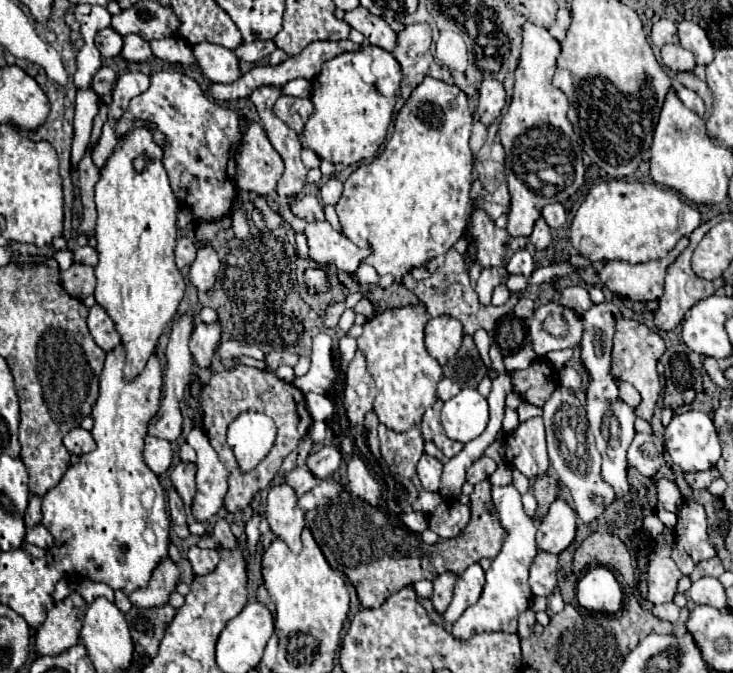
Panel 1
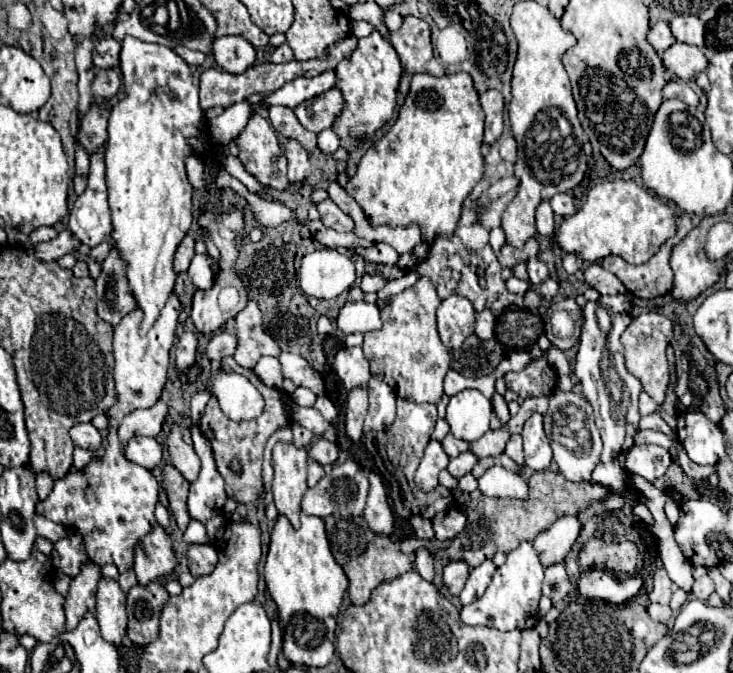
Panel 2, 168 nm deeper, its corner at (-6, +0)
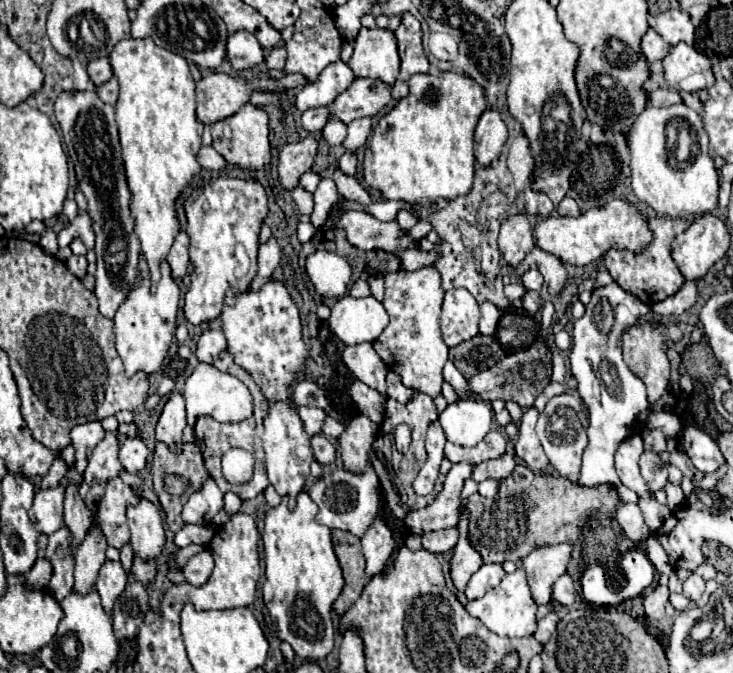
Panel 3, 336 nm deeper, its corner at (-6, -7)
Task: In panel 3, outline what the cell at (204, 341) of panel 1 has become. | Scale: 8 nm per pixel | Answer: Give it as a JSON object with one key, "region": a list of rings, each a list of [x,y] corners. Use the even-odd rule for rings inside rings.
{"region":[[[218,176],[210,184],[194,188],[184,200],[184,210],[188,218],[190,262],[194,266],[192,282],[184,296],[184,316],[192,324],[202,324],[220,316],[220,308],[232,294],[232,288],[248,288],[256,276],[258,232],[268,216],[268,198],[258,180]]]}

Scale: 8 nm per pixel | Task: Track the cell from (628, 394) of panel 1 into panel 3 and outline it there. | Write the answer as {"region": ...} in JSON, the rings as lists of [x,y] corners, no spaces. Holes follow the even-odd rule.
{"region":[[[652,412],[652,414],[648,416],[646,426],[648,426],[650,430],[652,430],[652,428],[662,430],[662,432],[664,432],[666,436],[670,436],[670,438],[680,436],[680,434],[682,434],[682,428],[684,428],[682,420],[680,420],[674,412]]]}

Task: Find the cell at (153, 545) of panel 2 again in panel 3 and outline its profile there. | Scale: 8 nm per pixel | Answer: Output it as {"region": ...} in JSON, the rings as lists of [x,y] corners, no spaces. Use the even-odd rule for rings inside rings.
{"region":[[[138,496],[138,504],[128,506],[126,518],[134,552],[140,552],[140,556],[158,558],[166,542],[158,506],[152,504],[146,496]]]}

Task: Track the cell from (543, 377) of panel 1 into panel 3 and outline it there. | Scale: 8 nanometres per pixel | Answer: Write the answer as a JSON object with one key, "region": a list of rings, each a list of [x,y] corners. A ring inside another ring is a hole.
{"region":[[[536,340],[528,348],[524,348],[520,352],[514,352],[514,354],[508,354],[496,366],[474,374],[468,380],[468,390],[470,390],[470,394],[480,396],[482,400],[488,400],[488,402],[496,400],[496,398],[500,398],[504,402],[516,400],[526,410],[526,408],[532,406],[536,396],[542,392],[542,388],[550,382],[548,370],[552,370],[552,352],[542,340]],[[528,372],[530,372],[530,376],[528,376]]]}

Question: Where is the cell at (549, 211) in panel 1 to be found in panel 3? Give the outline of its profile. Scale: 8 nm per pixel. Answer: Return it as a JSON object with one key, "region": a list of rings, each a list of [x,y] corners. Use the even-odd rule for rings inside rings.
{"region":[[[566,196],[558,206],[558,214],[560,216],[580,216],[580,210],[578,210],[578,204],[570,196]]]}

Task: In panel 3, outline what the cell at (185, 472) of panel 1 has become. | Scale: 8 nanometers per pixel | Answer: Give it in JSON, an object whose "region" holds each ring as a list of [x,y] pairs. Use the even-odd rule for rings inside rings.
{"region":[[[172,392],[162,408],[162,414],[156,424],[156,440],[168,444],[174,452],[182,448],[182,430],[186,426],[186,408],[184,398],[178,392]]]}

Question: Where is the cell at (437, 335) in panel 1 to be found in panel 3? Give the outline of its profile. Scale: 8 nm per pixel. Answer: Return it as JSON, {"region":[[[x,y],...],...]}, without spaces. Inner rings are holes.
{"region":[[[466,288],[448,290],[442,304],[442,336],[446,346],[456,346],[478,334],[480,310],[476,298]]]}

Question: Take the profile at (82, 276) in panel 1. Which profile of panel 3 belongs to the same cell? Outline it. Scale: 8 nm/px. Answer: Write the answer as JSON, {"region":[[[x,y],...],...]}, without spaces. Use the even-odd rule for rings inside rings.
{"region":[[[70,256],[70,258],[66,260],[66,266],[70,268],[70,272],[72,272],[74,276],[84,278],[84,274],[86,274],[86,258],[84,258],[84,256]]]}

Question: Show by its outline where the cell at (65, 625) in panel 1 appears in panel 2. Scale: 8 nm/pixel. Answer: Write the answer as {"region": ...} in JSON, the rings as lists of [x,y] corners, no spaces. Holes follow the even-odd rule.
{"region":[[[96,563],[82,565],[80,575],[76,575],[72,579],[70,591],[68,591],[66,603],[64,603],[66,631],[76,629],[76,625],[84,619],[84,615],[94,609],[98,581],[100,581],[100,567]]]}

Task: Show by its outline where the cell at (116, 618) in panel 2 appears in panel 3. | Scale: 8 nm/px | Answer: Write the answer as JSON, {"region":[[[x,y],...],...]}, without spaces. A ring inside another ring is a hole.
{"region":[[[106,560],[98,572],[96,578],[96,590],[100,592],[102,604],[104,608],[108,608],[108,612],[112,612],[112,604],[116,602],[116,596],[120,596],[120,592],[124,592],[128,582],[128,574],[124,572],[120,560],[112,562]]]}

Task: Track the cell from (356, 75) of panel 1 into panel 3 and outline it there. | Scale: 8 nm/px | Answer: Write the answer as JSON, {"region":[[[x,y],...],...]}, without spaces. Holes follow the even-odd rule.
{"region":[[[378,26],[360,28],[354,42],[354,54],[348,64],[354,70],[354,76],[380,78],[392,86],[400,70],[394,32]]]}

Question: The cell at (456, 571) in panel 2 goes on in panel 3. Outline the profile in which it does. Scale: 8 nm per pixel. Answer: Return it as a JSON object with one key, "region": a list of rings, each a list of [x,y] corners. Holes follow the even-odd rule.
{"region":[[[458,536],[458,544],[452,552],[452,582],[458,590],[464,590],[470,576],[482,566],[482,556],[476,552],[476,548],[472,546],[468,536]]]}

